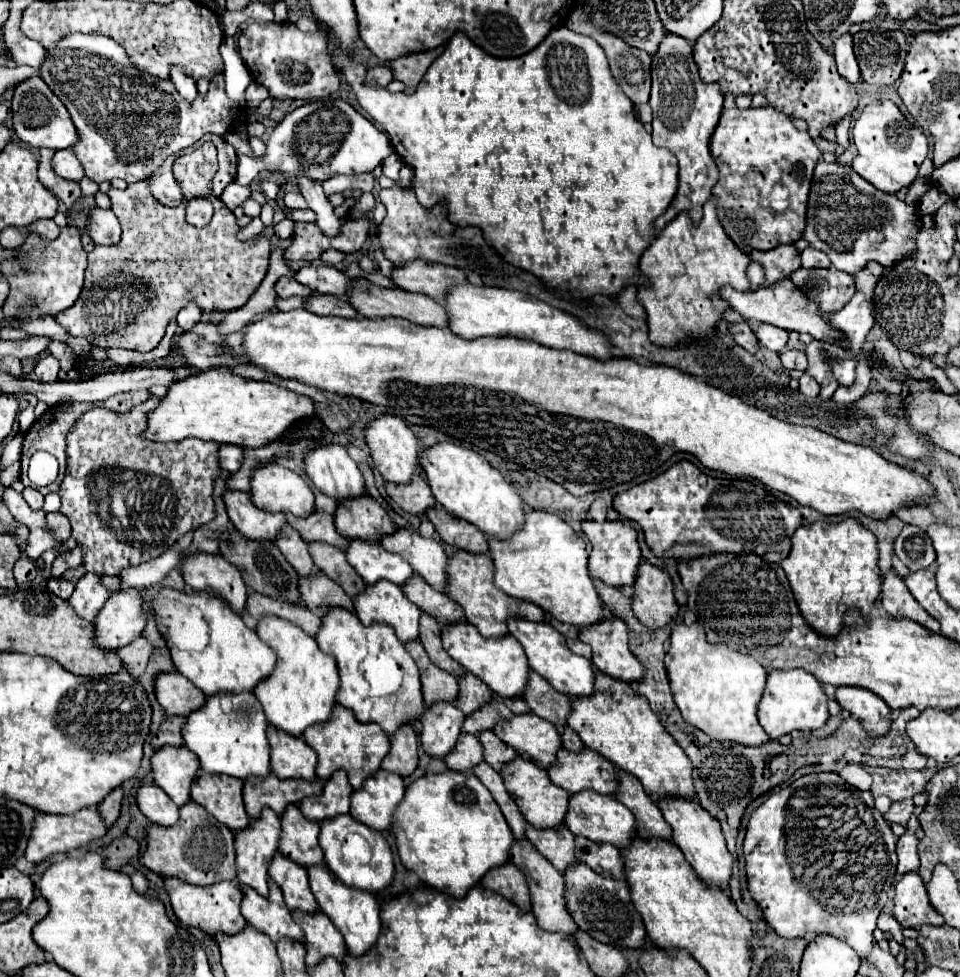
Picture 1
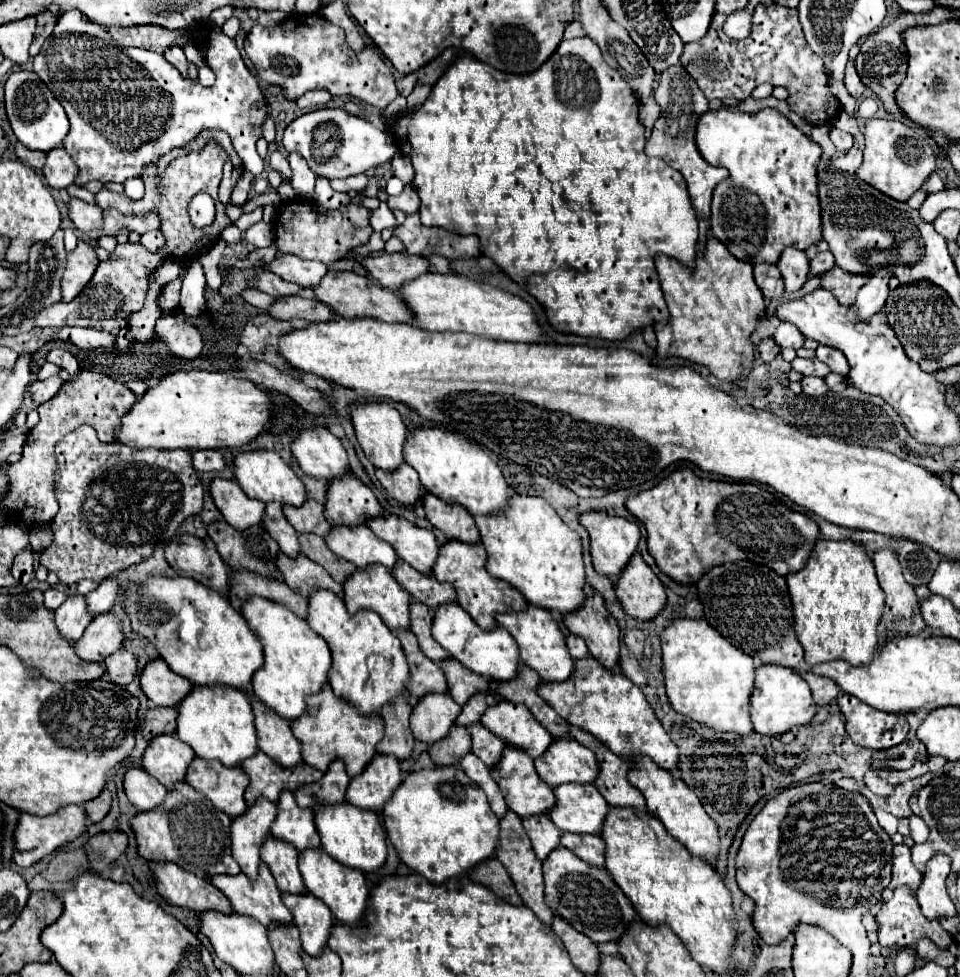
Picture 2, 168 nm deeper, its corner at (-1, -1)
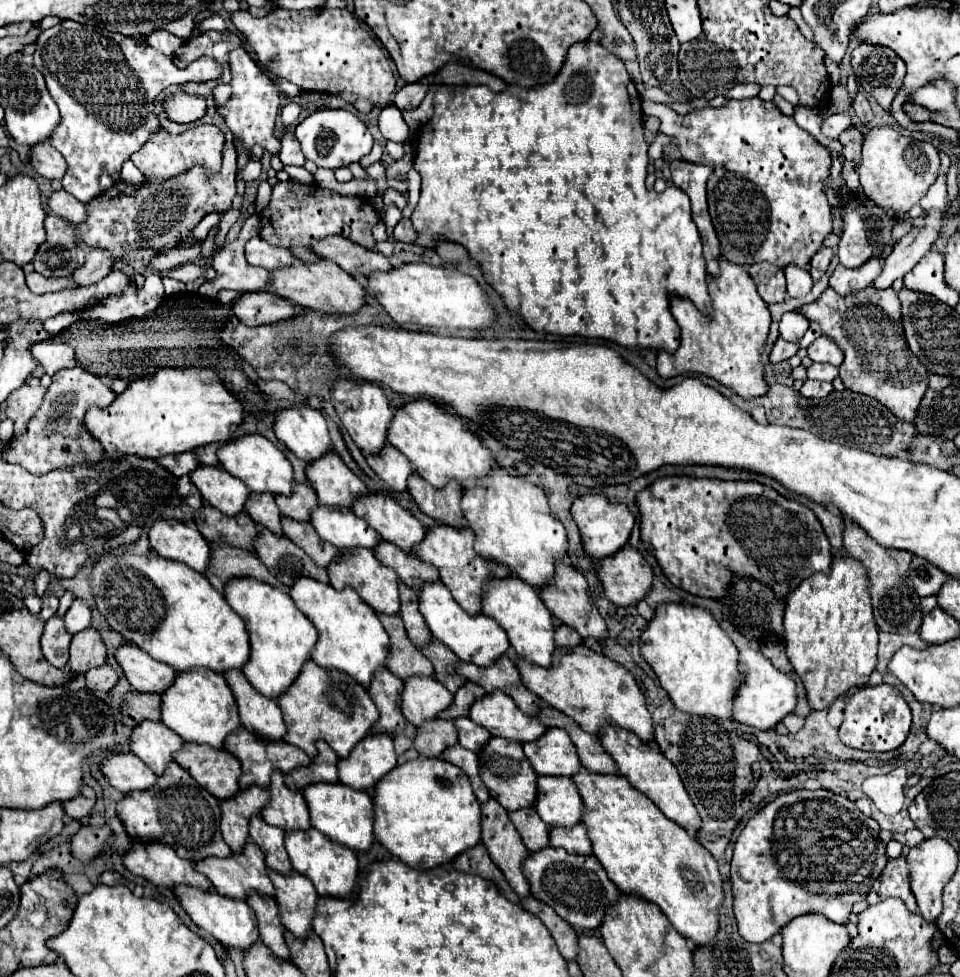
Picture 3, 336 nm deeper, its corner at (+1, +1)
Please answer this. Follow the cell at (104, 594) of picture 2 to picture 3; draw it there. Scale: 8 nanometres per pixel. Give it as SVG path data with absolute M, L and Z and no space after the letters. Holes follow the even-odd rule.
M75 599L73 605L69 607L69 611L65 613L63 621L65 621L65 629L67 629L71 635L75 635L75 633L79 633L79 631L83 631L83 629L89 627L91 609L87 607L87 603L85 603L83 599Z

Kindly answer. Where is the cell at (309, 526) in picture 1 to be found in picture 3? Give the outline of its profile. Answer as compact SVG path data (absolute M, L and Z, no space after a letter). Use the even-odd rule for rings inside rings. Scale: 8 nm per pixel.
M293 483L293 493L289 497L275 495L275 503L285 517L295 521L309 521L309 513L317 507L317 493L307 483Z

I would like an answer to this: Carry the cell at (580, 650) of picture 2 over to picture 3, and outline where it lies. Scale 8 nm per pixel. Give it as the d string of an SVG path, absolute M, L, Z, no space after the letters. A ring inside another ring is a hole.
M561 625L559 629L555 629L555 641L559 647L575 647L575 645L583 643L581 635L567 625Z

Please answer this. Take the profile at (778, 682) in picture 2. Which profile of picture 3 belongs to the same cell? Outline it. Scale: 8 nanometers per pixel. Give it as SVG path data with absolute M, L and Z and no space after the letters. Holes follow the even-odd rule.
M741 649L739 651L739 667L743 675L743 683L739 685L737 699L733 705L733 719L755 727L755 729L771 729L775 727L785 715L795 709L797 695L795 695L795 681L775 669L759 651L755 649Z

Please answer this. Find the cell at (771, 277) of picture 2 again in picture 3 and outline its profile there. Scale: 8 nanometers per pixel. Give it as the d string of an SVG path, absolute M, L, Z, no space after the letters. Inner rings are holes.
M755 263L749 267L749 275L757 285L757 291L767 303L781 303L787 297L785 273L773 263Z

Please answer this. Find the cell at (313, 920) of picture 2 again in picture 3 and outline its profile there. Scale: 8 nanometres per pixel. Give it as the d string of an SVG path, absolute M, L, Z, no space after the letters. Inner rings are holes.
M273 869L267 871L273 887L275 887L275 901L281 913L283 925L295 935L305 939L307 931L311 929L311 919L315 913L317 891L307 877L301 877L297 871L289 875L281 875Z

